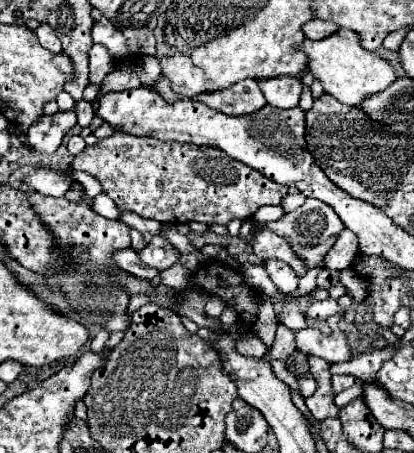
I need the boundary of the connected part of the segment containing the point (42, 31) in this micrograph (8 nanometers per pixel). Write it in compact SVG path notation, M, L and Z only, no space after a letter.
M39 24L39 26L35 28L35 36L37 36L37 40L39 40L39 44L41 44L43 48L47 48L47 50L51 50L51 52L55 52L55 54L61 52L61 42L59 42L59 38L55 36L55 32L49 28L49 24Z

